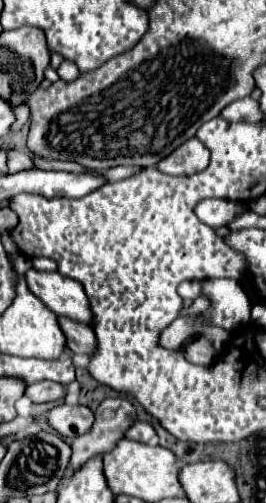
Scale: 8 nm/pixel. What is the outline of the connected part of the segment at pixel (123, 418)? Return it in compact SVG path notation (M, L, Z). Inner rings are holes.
M104 399L96 409L96 421L86 435L72 441L70 467L78 469L90 457L108 453L136 421L136 409L128 399Z

